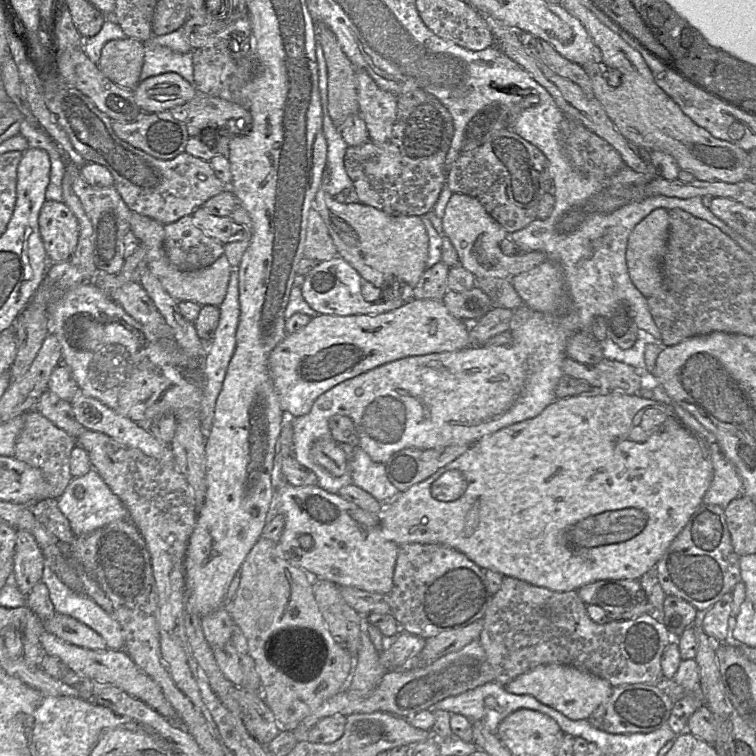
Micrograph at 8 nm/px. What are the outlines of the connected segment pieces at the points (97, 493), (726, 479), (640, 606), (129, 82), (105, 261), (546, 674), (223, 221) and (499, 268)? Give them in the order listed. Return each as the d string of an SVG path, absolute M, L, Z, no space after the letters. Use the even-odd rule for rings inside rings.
M93 468L83 476L73 477L64 493L57 499L57 505L69 520L76 536L91 533L111 522L128 518L128 511L125 506ZM77 486L83 488L82 497L74 495L74 489Z
M717 443L709 445L713 465L712 482L703 504L717 505L723 510L734 499L743 495L742 480L735 467L724 457Z
M598 580L576 591L586 605L602 608L610 621L632 620L652 613L639 580Z
M126 37L106 42L97 66L111 82L132 90L140 82L143 63L144 43Z
M80 175L74 176L72 188L79 198L92 226L93 260L96 268L106 274L118 273L123 264L123 241L130 231L131 210L127 207L115 186L97 187L88 184Z
M545 664L519 675L504 685L506 691L531 695L571 720L588 719L611 695L613 686L601 677L570 665Z
M204 207L197 208L191 216L198 228L222 244L247 238L244 228L235 223L231 217L215 216Z
M453 193L445 208L442 223L443 234L454 245L460 265L473 273L476 278L511 278L547 261L546 254L541 251L525 252L515 256L505 255L500 248L500 243L507 237L508 232L472 196Z

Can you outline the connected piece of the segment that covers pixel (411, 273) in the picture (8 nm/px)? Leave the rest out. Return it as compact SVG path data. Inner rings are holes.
M324 180L316 193L314 208L323 218L329 234L337 248L338 255L349 262L361 275L381 290L380 297L398 284L400 288L414 288L427 268L429 238L420 216L390 215L363 203L339 203L324 190Z

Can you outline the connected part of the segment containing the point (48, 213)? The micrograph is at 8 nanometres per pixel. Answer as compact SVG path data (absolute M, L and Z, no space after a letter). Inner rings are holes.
M44 201L38 225L49 264L68 260L79 238L77 218L68 206L64 202Z

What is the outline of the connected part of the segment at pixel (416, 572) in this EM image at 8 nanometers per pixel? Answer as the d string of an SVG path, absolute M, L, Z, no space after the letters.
M411 543L399 546L389 597L390 613L405 631L423 639L463 628L482 619L492 595L487 589L484 571L462 552L440 544Z

